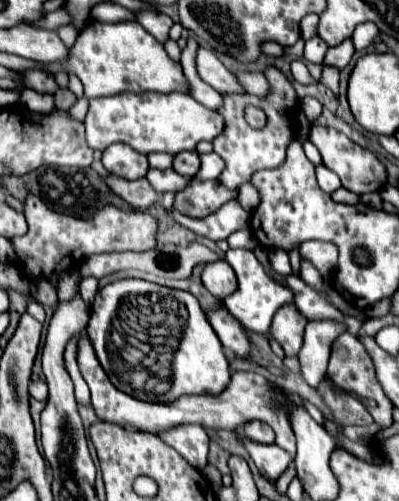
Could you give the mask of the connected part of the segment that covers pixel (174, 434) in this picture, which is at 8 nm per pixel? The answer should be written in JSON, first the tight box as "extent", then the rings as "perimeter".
{"extent":[160,425,208,471],"perimeter":[[[182,425],[176,427],[168,433],[160,435],[166,443],[174,445],[178,449],[178,453],[198,471],[202,471],[202,467],[206,465],[206,457],[208,457],[208,433],[204,427],[200,425]]]}

